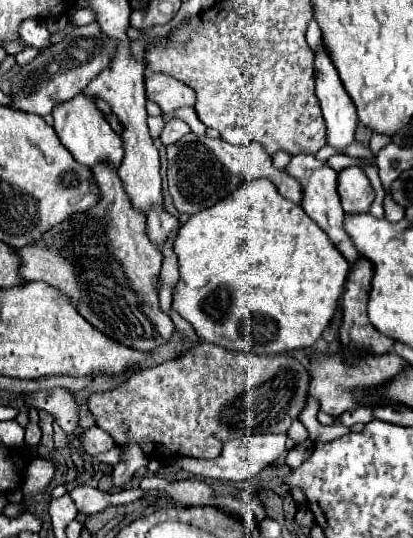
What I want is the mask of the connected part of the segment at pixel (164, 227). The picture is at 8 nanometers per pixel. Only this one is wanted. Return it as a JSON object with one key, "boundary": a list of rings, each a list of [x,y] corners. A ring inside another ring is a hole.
{"boundary":[[[155,206],[155,210],[147,210],[147,234],[159,246],[169,240],[169,232],[179,228],[179,220],[165,212],[163,206]]]}

